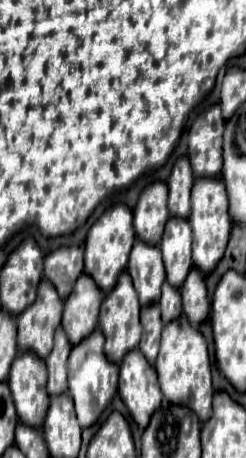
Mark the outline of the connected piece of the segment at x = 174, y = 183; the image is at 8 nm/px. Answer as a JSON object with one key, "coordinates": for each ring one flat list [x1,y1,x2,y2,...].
{"coordinates":[[186,156,178,158,178,162,172,168,170,180,168,180,168,210,176,218,188,218,190,216,190,190,194,184,194,174,190,168,190,162]]}

